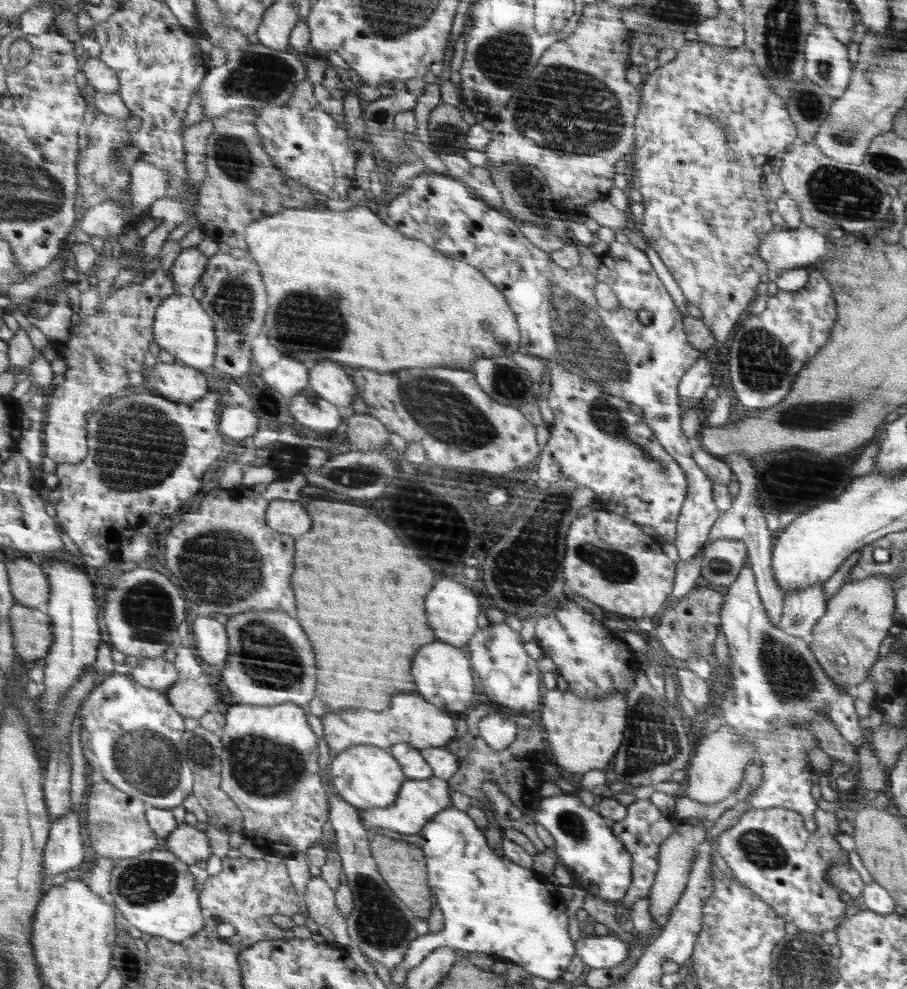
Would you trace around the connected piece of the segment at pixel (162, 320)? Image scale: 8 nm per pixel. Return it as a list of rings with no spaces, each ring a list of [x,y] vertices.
[[[176,294],[160,305],[154,330],[160,348],[170,352],[177,361],[183,361],[186,365],[203,370],[213,368],[217,361],[218,333],[217,323],[213,315],[202,305],[201,299],[192,296]]]

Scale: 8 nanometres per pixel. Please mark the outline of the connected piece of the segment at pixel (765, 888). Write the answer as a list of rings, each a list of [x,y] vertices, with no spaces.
[[[782,807],[766,810],[752,808],[740,816],[737,824],[718,837],[719,853],[731,869],[733,878],[769,903],[778,915],[786,918],[786,922],[792,922],[799,930],[817,934],[834,931],[845,921],[846,911],[850,910],[852,903],[842,898],[842,889],[830,885],[826,874],[832,866],[850,865],[850,850],[838,842],[838,834],[842,834],[842,820],[848,817],[842,813],[818,809],[813,814],[814,827],[809,828],[804,816],[798,814],[798,811]]]

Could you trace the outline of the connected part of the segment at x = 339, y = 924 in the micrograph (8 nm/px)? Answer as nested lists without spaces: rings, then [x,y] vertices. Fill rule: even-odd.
[[[321,875],[313,876],[308,881],[302,899],[306,902],[310,918],[330,937],[334,938],[334,944],[341,948],[350,945],[347,917],[338,911],[335,891],[328,886]]]

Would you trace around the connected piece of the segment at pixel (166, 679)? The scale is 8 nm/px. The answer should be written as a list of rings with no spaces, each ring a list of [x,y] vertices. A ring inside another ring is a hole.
[[[165,656],[147,658],[141,660],[131,674],[144,686],[168,690],[182,680],[177,665],[177,662],[170,662]]]

